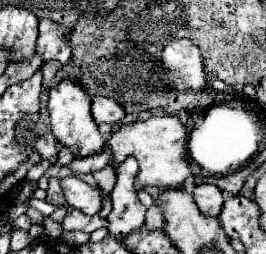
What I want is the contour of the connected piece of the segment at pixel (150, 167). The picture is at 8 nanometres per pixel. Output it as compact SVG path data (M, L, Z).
M153 116L143 122L131 122L111 132L107 144L111 148L113 164L121 164L129 156L137 158L139 172L135 178L135 188L143 190L147 186L161 186L161 188L177 188L181 182L185 182L193 168L185 160L185 148L187 148L187 128L179 122L175 116Z

